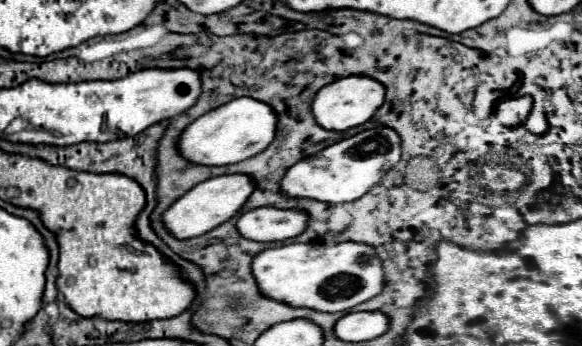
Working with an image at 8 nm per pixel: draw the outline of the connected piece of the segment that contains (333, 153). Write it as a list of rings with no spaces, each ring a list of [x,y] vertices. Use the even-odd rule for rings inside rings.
[[[375,126],[363,130],[351,138],[339,140],[315,156],[307,156],[291,166],[281,182],[281,188],[287,196],[297,198],[315,198],[321,202],[341,204],[361,198],[369,192],[379,178],[391,170],[401,160],[401,136],[389,126]]]

